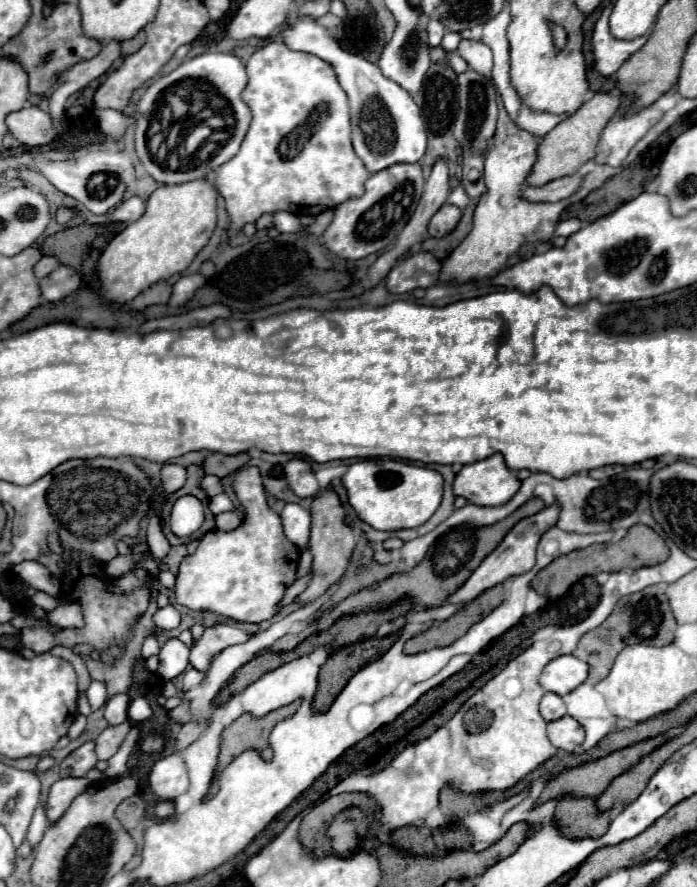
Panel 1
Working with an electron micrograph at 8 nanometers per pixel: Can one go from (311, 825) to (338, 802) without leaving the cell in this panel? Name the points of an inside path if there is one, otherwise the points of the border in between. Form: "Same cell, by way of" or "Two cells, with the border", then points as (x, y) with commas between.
Same cell, by way of (324, 811)

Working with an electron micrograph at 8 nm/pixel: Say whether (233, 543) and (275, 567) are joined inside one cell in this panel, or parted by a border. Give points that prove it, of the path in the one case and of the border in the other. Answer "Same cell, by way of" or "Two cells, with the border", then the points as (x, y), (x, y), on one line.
Same cell, by way of (251, 555), (271, 568)

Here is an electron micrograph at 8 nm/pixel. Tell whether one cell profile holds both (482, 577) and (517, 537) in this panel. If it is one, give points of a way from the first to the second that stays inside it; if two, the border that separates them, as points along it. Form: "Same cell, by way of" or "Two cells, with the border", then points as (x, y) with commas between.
Same cell, by way of (509, 554)

